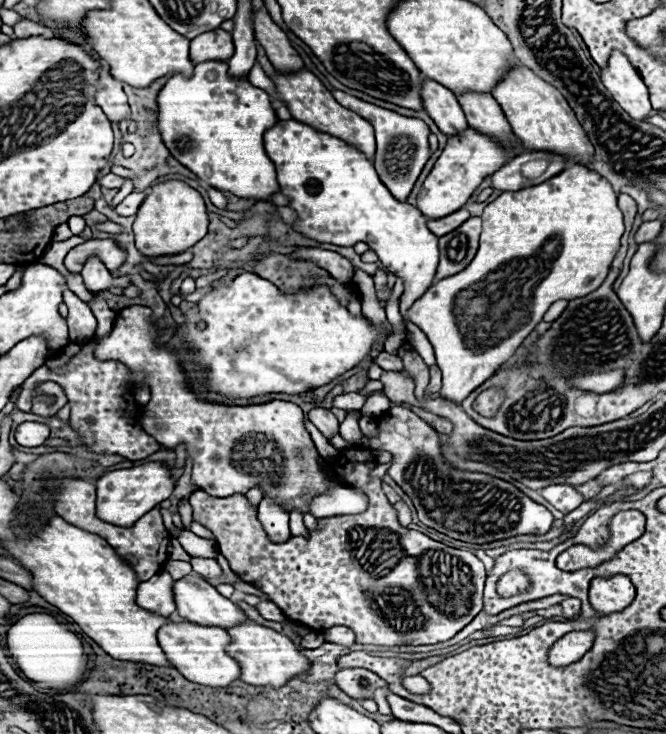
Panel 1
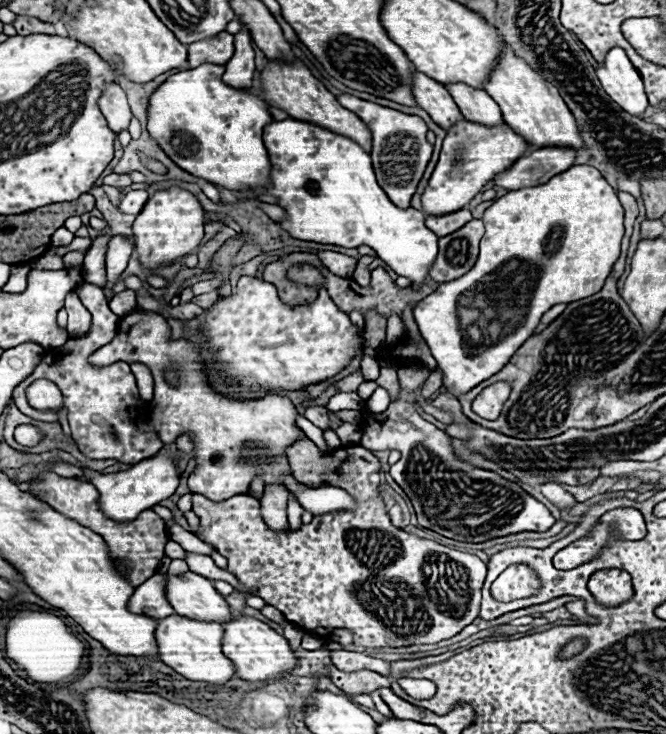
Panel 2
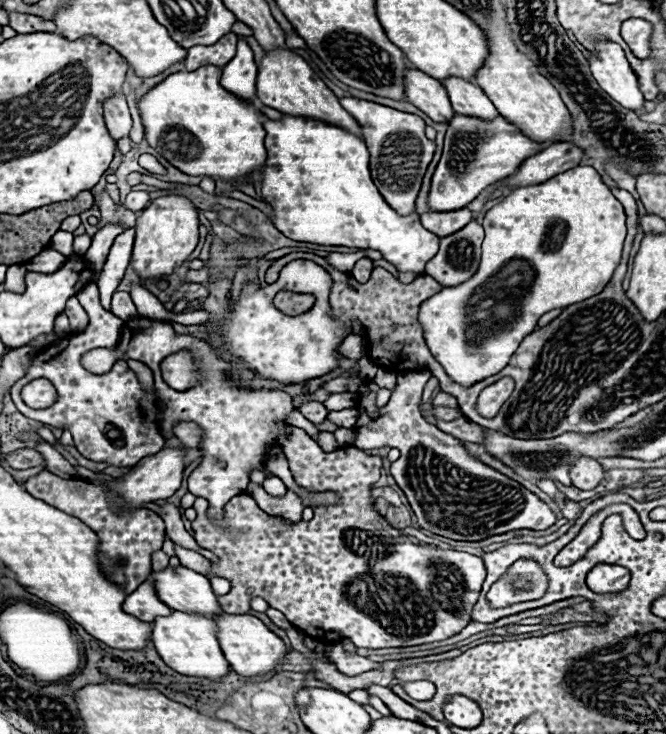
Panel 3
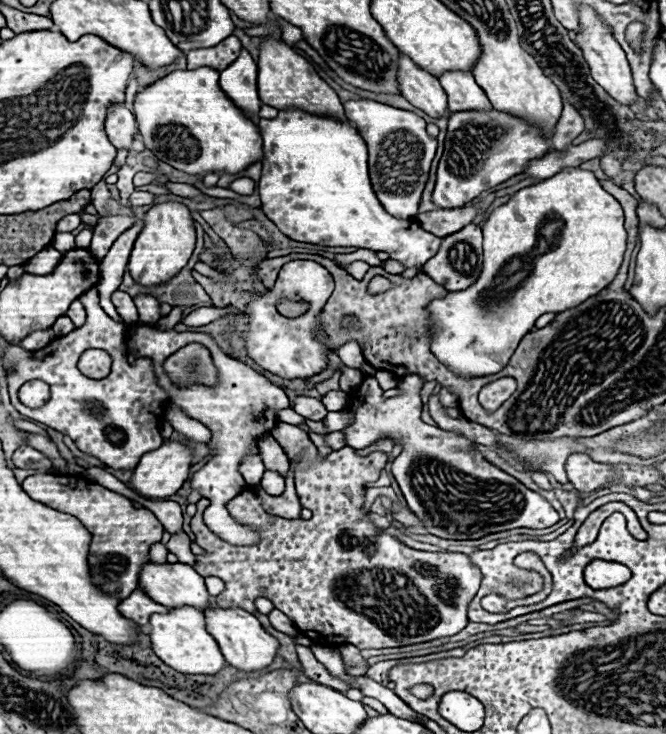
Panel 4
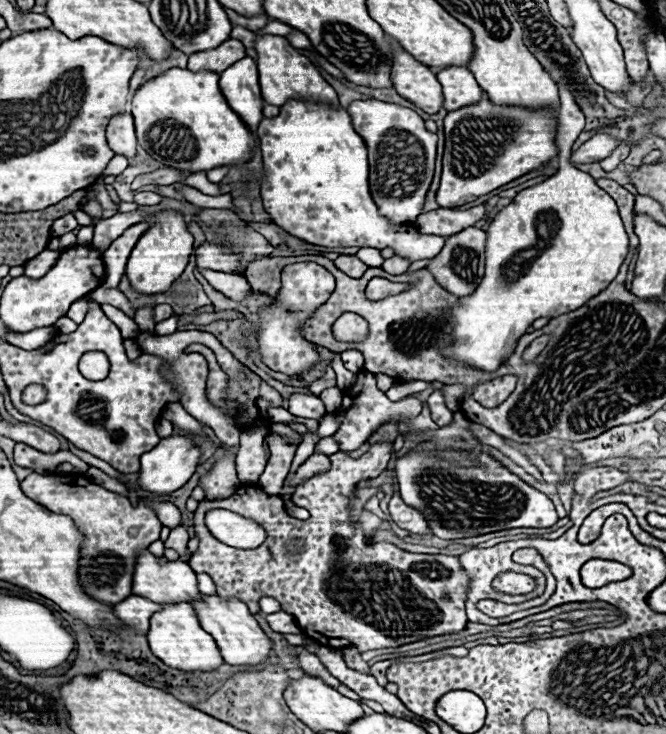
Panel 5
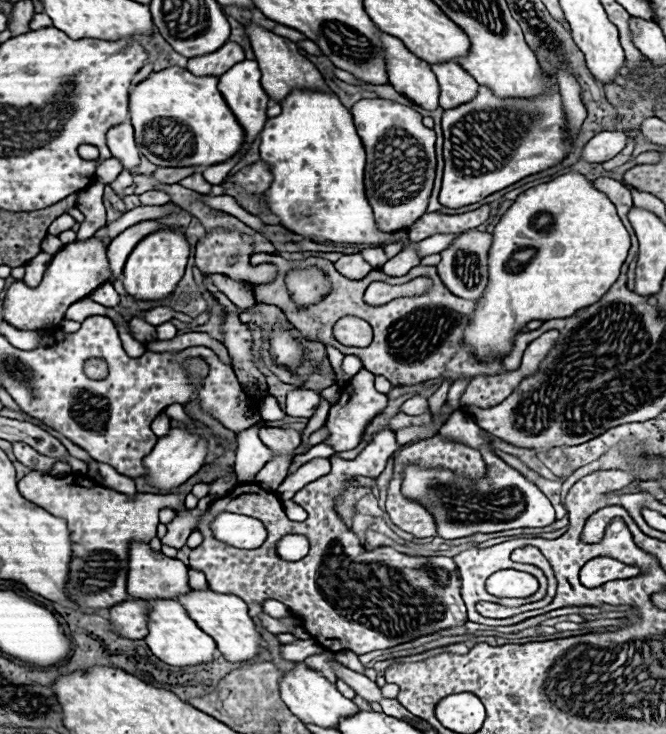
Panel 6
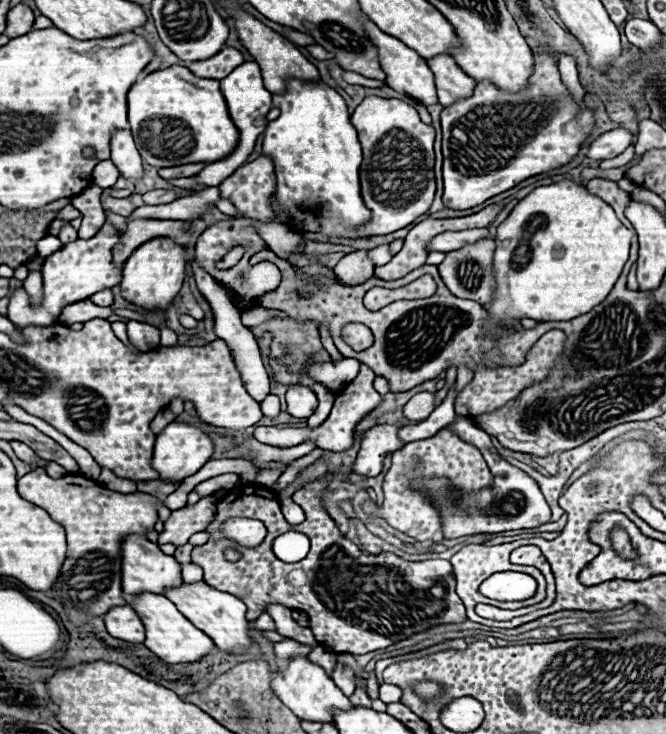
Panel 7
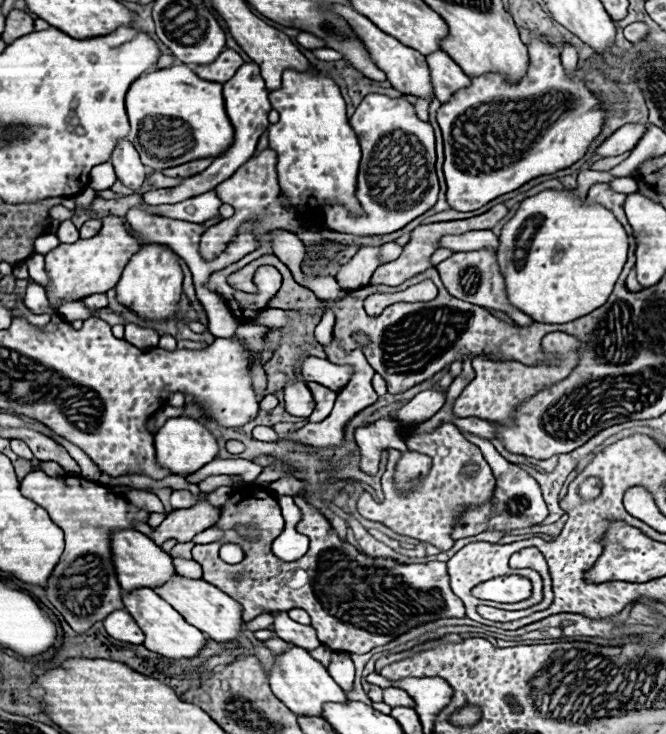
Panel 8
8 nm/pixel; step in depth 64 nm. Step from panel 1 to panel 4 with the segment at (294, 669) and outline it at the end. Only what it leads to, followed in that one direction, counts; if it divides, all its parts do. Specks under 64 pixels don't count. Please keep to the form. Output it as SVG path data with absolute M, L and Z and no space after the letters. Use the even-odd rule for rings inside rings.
M212 598L210 608L204 608L202 614L206 620L206 630L216 638L216 642L220 644L220 650L230 666L252 672L252 670L260 670L260 668L272 664L276 650L278 650L278 640L260 626L256 616L252 616L250 612L246 612L242 608L220 608L214 604L214 598Z

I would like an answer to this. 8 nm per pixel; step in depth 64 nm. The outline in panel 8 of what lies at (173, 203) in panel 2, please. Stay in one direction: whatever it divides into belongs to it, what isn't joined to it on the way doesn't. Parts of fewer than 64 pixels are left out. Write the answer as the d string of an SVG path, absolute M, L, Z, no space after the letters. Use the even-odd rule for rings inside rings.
M148 244L144 246L144 250L136 252L126 264L116 284L116 300L130 308L140 318L150 322L168 322L170 318L178 318L180 296L182 296L182 268L178 264L178 256L164 244Z

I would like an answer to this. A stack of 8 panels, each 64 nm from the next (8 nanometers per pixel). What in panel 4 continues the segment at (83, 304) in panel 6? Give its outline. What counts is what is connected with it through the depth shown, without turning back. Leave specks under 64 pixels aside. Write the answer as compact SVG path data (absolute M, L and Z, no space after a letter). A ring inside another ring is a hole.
M79 299L74 300L69 306L66 315L76 324L76 326L82 326L84 320L86 320L86 312L84 312L84 306Z

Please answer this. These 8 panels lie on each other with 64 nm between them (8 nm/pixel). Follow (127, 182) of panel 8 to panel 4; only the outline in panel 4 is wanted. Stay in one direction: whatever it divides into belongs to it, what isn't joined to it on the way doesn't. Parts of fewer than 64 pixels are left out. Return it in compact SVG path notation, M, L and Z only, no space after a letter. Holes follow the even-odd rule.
M122 104L120 106L112 106L110 114L106 116L106 134L110 138L110 142L120 150L132 148L134 142L134 130L136 130L136 122L130 110L126 110Z

